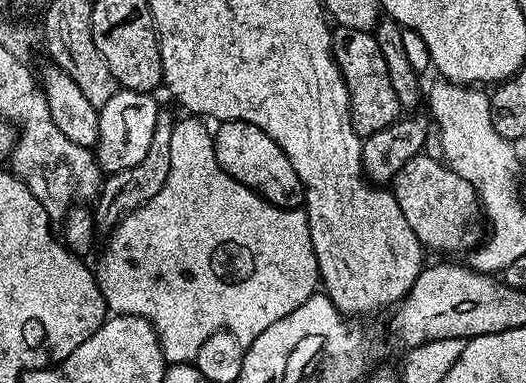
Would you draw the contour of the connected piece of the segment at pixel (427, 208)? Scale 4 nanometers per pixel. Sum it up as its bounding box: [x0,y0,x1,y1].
[391,153,480,251]

